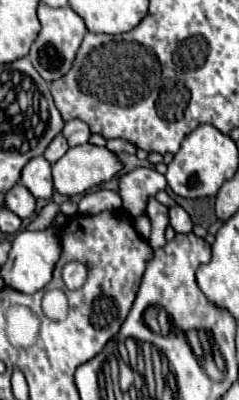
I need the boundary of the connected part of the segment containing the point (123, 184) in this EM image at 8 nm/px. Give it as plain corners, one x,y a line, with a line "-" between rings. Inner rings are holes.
135,168
133,172
125,174
119,182
119,194
123,198
125,210
137,218
145,214
147,201
155,196
159,190
165,190
167,180
155,168

